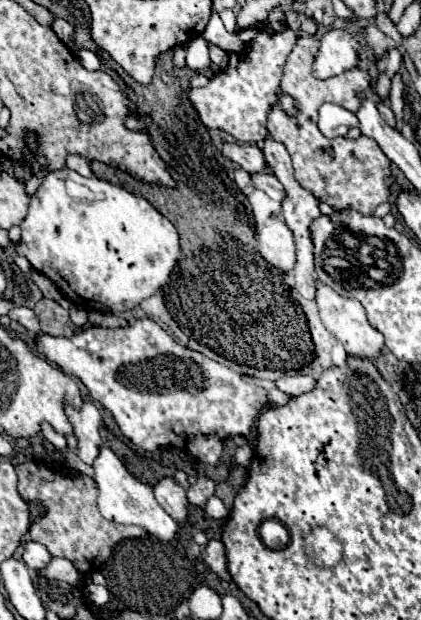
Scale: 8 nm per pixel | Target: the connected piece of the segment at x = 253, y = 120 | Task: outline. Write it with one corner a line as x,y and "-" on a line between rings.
210,17
202,37
230,55
230,63
222,75
216,75
208,85
190,91
190,101
208,129
222,129
242,143
256,143
266,137
266,117
272,107
280,107
290,117
298,115
296,99
280,89
282,67
298,39
294,29
284,27
282,31
268,31
258,27
230,33
224,29
220,17

